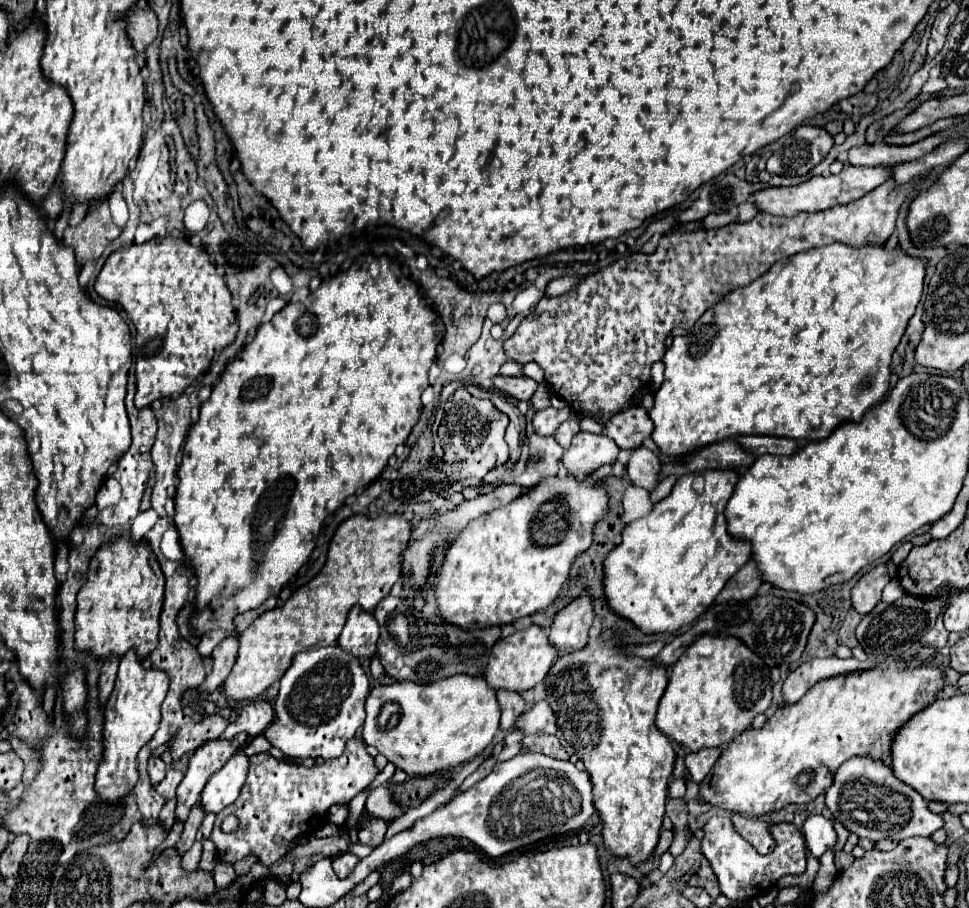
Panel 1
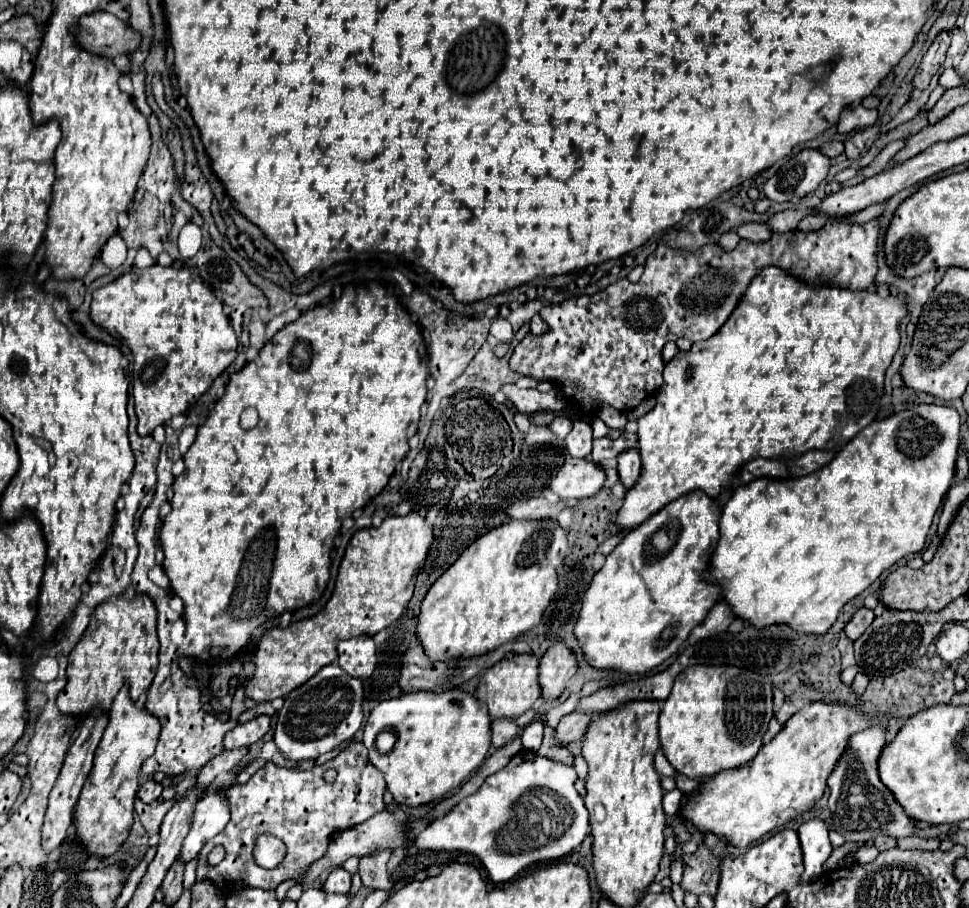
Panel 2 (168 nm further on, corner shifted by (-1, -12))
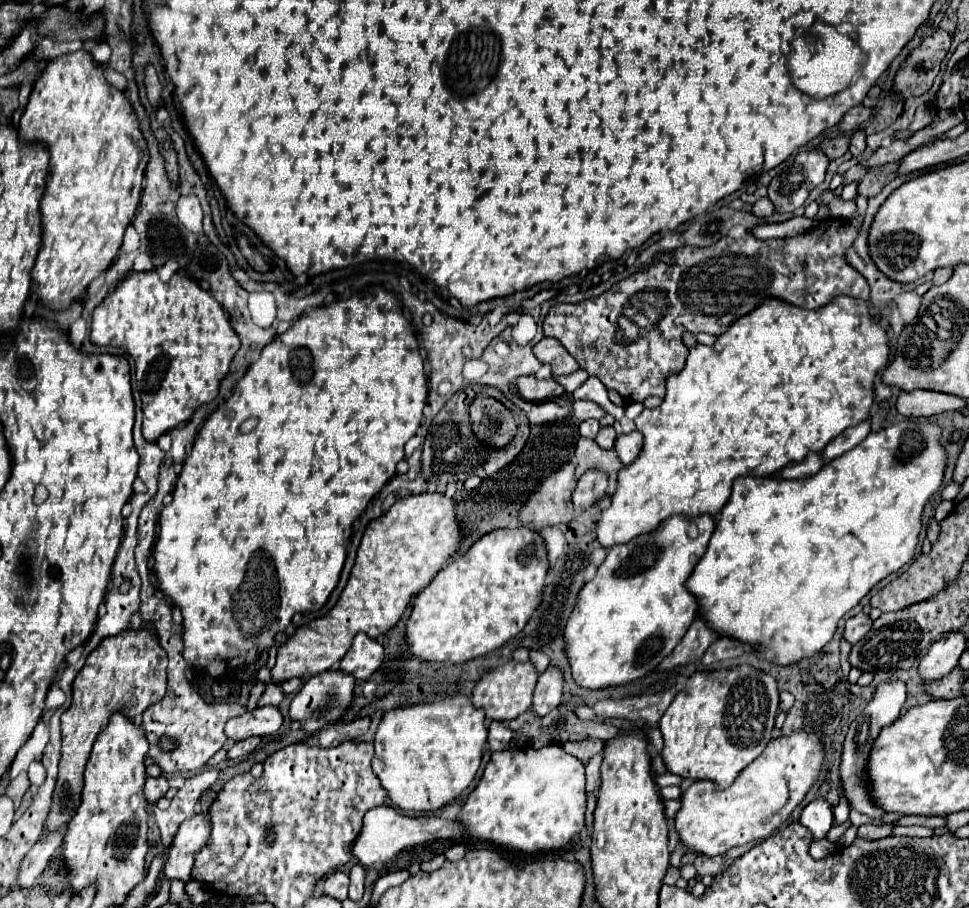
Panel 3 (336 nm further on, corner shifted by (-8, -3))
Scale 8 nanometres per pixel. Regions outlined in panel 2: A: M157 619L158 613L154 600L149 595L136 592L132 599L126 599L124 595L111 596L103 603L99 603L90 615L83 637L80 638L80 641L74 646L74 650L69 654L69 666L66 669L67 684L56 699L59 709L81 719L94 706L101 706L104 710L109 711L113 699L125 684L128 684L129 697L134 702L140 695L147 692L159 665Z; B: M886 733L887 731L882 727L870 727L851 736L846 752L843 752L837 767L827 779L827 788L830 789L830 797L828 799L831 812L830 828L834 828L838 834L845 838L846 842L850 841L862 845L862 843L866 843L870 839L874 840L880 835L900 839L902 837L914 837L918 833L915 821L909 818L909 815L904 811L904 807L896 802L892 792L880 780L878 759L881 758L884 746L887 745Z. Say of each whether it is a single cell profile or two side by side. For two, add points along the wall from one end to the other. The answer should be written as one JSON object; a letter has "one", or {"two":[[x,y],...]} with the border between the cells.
{"A":"one","B":"one"}

